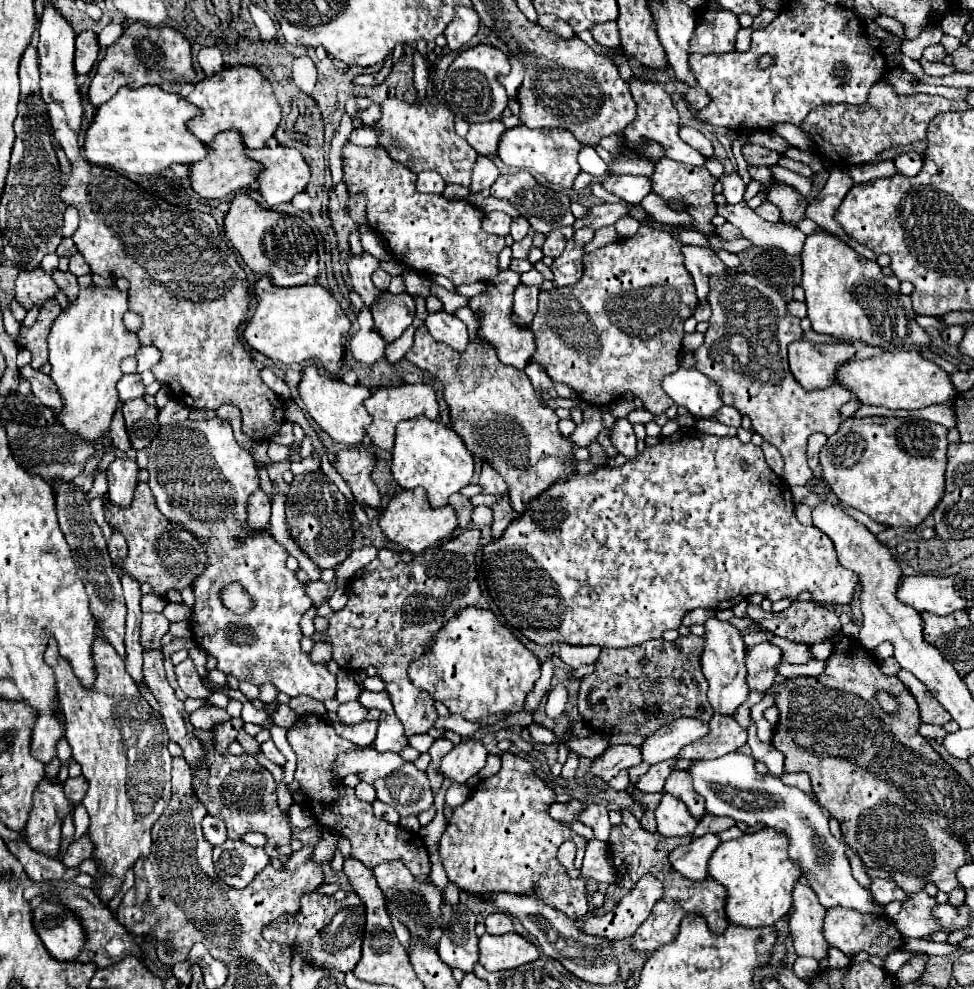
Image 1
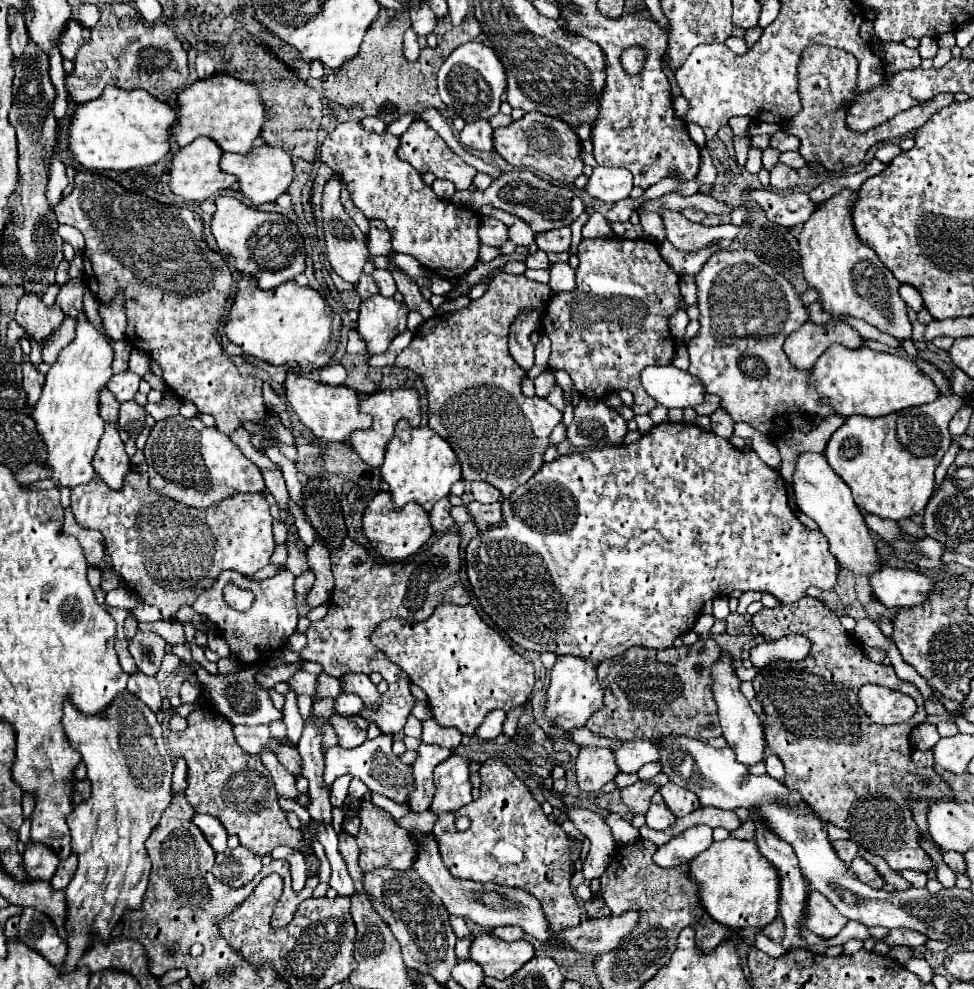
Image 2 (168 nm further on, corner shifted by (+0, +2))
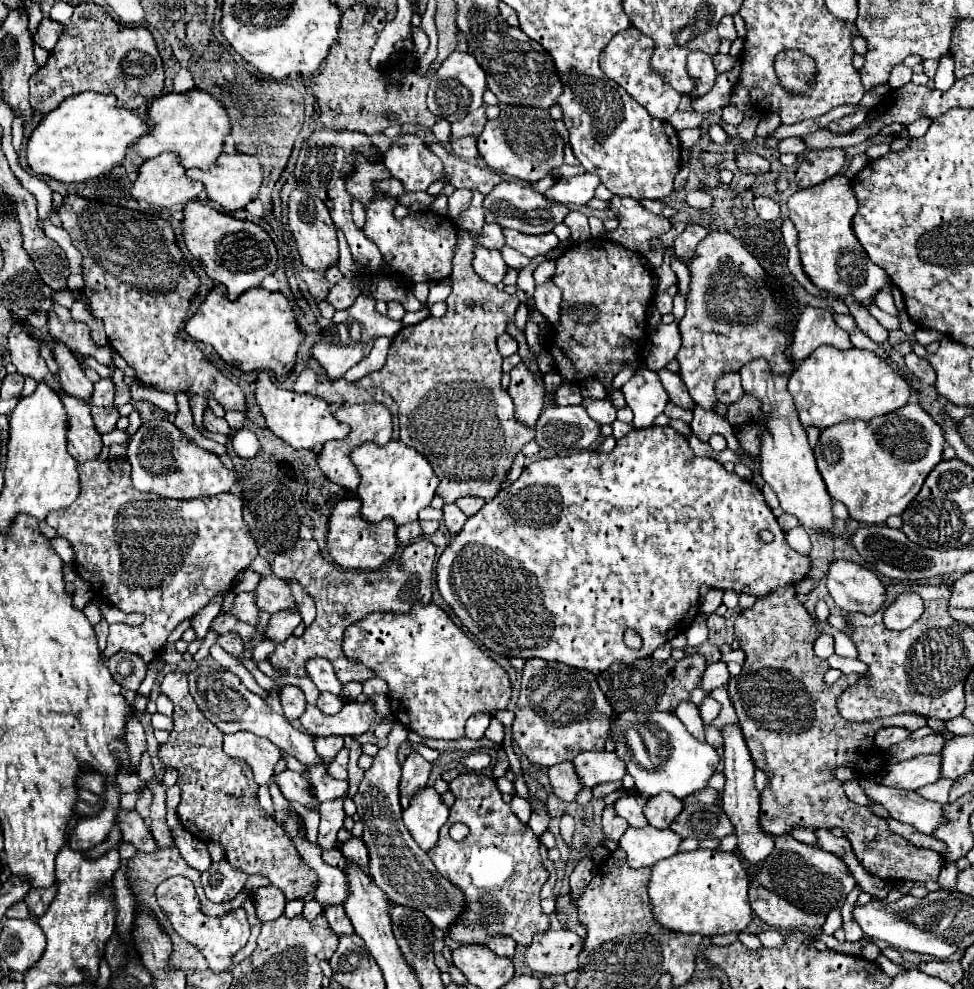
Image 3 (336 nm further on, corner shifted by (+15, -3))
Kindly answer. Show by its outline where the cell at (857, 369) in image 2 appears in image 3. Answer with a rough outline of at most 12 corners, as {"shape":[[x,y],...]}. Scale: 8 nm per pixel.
{"shape":[[820,345],[788,391],[802,425],[904,407],[906,379],[876,353]]}

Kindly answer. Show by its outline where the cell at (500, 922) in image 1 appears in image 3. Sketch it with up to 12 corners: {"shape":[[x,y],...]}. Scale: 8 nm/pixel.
{"shape":[[494,937],[488,947],[500,957],[512,957],[516,941]]}

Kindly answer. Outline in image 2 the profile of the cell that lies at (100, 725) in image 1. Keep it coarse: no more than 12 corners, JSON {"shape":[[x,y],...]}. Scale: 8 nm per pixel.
{"shape":[[129,690],[67,700],[91,798],[67,816],[63,970],[145,898],[173,758]]}

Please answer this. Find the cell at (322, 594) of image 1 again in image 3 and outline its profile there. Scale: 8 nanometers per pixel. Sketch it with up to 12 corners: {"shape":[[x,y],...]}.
{"shape":[[276,575],[260,579],[256,607],[298,611],[292,591]]}

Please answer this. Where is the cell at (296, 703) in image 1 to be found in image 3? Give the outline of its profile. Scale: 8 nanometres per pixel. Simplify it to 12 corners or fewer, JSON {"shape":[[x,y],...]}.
{"shape":[[188,673],[196,705],[222,733],[250,731],[304,765],[314,739],[234,673]]}

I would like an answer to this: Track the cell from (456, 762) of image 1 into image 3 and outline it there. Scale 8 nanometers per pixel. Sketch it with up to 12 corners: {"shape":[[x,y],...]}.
{"shape":[[434,787],[416,793],[404,823],[422,851],[448,821]]}

